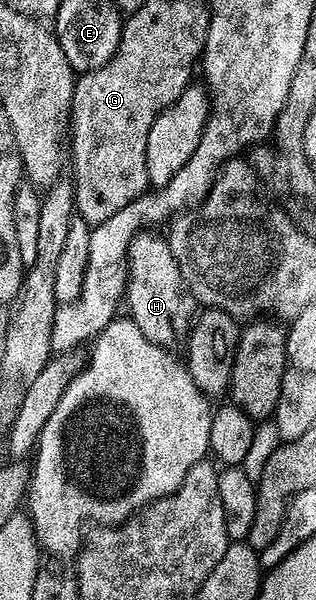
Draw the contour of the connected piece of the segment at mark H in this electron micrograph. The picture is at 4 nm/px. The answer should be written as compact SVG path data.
M144 229L133 237L127 250L127 293L125 307L128 307L129 317L145 333L149 341L168 349L174 348L174 343L186 340L192 322L197 314L197 300L181 277L181 269L169 249L166 238L162 234L151 235L150 230Z

